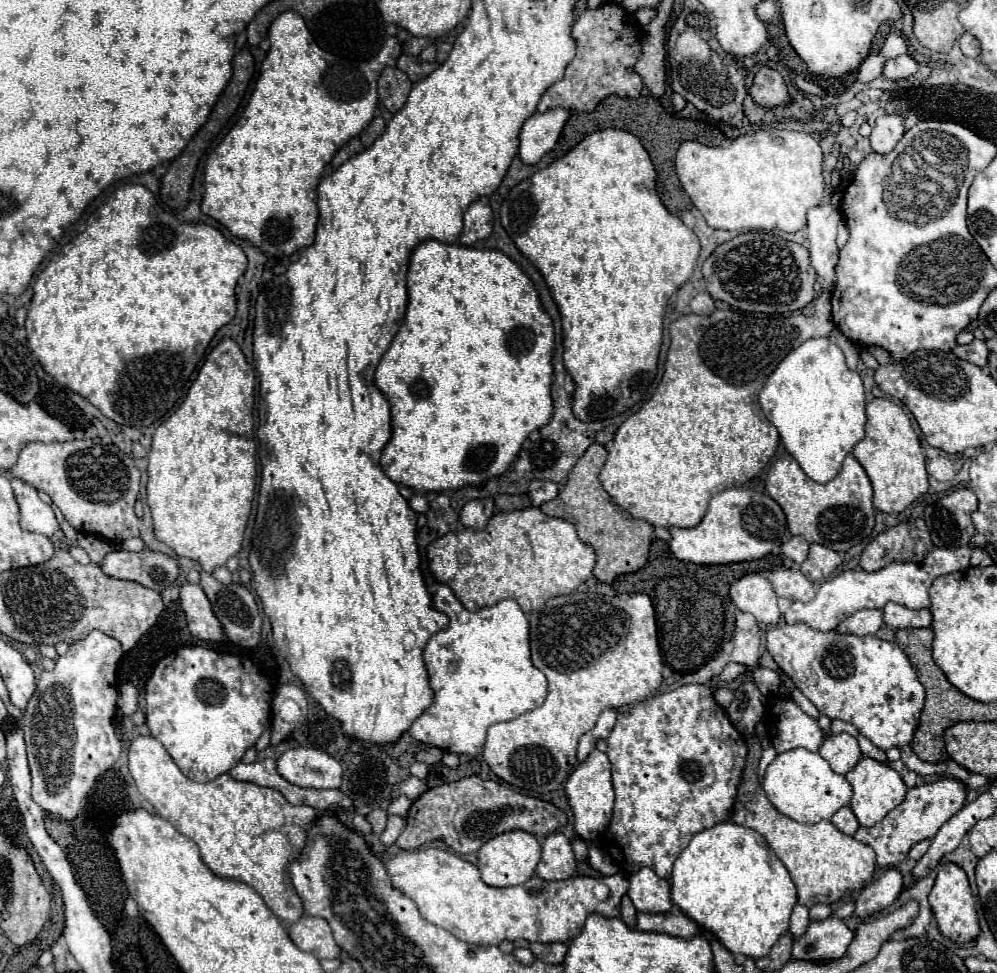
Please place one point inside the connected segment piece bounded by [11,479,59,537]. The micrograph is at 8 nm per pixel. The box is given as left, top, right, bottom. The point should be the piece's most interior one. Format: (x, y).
(36, 516)

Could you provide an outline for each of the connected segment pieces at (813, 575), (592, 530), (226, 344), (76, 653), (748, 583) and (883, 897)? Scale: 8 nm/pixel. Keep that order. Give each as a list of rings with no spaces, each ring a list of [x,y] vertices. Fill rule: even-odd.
[[[811,543],[809,547],[809,557],[801,563],[801,573],[809,579],[809,581],[821,581],[825,577],[829,577],[829,573],[841,563],[839,555],[819,543]]]
[[[593,443],[585,451],[585,455],[577,461],[577,465],[571,469],[569,479],[565,487],[559,491],[559,495],[553,501],[543,503],[539,509],[549,517],[559,517],[575,525],[579,539],[589,547],[593,547],[597,555],[597,563],[593,569],[595,581],[609,585],[617,575],[639,571],[647,563],[653,527],[643,519],[633,519],[629,513],[619,509],[613,503],[613,499],[605,493],[605,489],[597,479],[605,459],[607,459],[605,447]]]
[[[223,337],[213,349],[211,353],[207,355],[203,367],[199,369],[197,373],[197,379],[193,381],[185,401],[181,403],[181,407],[165,421],[157,427],[155,435],[153,435],[153,445],[151,445],[151,453],[149,453],[149,467],[147,467],[147,473],[149,473],[149,481],[147,481],[147,503],[149,503],[149,509],[151,509],[151,515],[153,515],[153,523],[155,523],[155,535],[159,541],[167,543],[179,557],[187,557],[187,559],[197,559],[199,565],[207,571],[207,573],[213,573],[215,567],[221,567],[225,565],[225,561],[233,555],[239,553],[241,549],[241,541],[243,541],[243,533],[245,533],[245,527],[247,527],[247,519],[249,519],[249,513],[251,513],[251,503],[255,495],[256,482],[257,482],[257,461],[256,461],[256,442],[253,441],[253,409],[255,399],[255,373],[254,369],[251,369],[251,365],[247,363],[241,347],[231,339],[231,337]]]
[[[101,631],[89,633],[85,639],[73,643],[71,649],[57,659],[53,671],[41,673],[37,689],[25,707],[23,731],[27,743],[27,759],[33,777],[31,797],[51,819],[73,821],[81,813],[89,789],[119,759],[121,741],[115,733],[111,717],[115,715],[117,699],[115,669],[121,655],[123,651],[117,639],[105,637],[105,633]]]
[[[764,570],[759,573],[743,575],[739,581],[735,581],[729,589],[731,601],[741,611],[753,613],[755,619],[767,627],[777,625],[781,619],[779,607],[777,607],[777,595],[771,587],[773,571]]]
[[[895,867],[887,869],[885,873],[881,873],[879,879],[863,887],[863,891],[859,893],[855,901],[857,903],[855,915],[867,917],[875,911],[889,907],[901,893],[901,889],[903,889],[903,875]]]

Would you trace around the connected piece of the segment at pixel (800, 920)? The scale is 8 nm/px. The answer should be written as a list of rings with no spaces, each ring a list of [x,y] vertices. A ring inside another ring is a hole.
[[[797,905],[793,909],[793,913],[791,913],[791,927],[789,927],[789,931],[797,939],[797,937],[801,937],[801,933],[805,933],[807,925],[809,925],[809,909],[805,905]]]

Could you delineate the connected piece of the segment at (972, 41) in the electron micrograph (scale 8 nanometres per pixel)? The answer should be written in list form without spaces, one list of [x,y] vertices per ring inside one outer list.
[[[963,33],[963,35],[961,35],[959,47],[961,47],[961,51],[963,51],[967,57],[979,57],[979,53],[981,53],[981,45],[979,45],[979,41],[977,41],[971,33]]]

